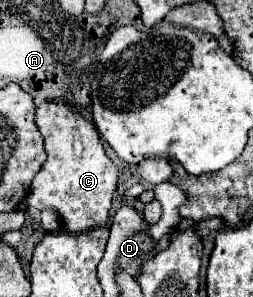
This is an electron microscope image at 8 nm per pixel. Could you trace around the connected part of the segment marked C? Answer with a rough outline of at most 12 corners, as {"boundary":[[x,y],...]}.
{"boundary":[[73,103],[39,105],[47,161],[27,203],[107,225],[119,171]]}

